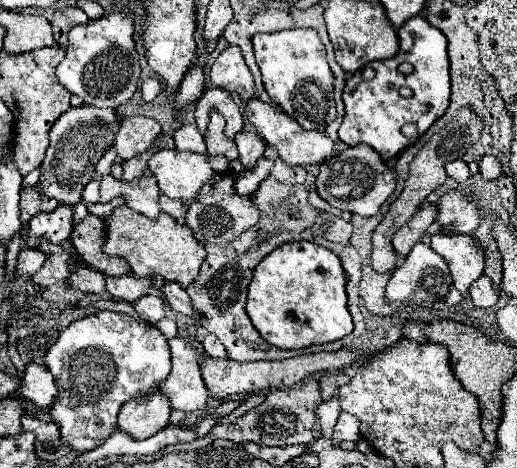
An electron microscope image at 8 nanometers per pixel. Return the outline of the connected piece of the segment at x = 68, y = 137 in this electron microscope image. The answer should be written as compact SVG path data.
M85 104L69 108L63 116L59 116L49 132L47 160L41 166L41 180L37 184L39 192L47 198L55 198L59 204L75 208L81 202L85 184L89 184L89 180L93 178L95 164L101 160L103 152L113 146L119 124L121 120L117 116L117 110Z

